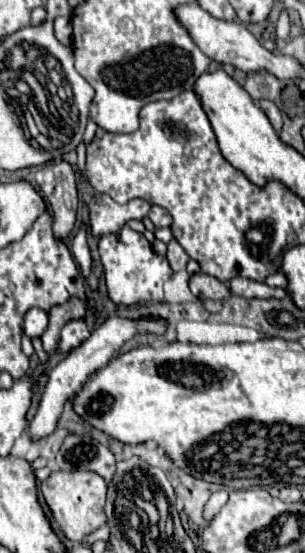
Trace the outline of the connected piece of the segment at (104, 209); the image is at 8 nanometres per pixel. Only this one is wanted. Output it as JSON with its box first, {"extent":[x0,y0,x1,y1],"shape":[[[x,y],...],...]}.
{"extent":[88,194,150,238],"shape":[[[96,194],[88,202],[88,226],[90,234],[96,238],[120,232],[128,220],[142,220],[150,212],[150,202],[146,200],[130,200],[126,204],[114,202],[106,194]]]}

